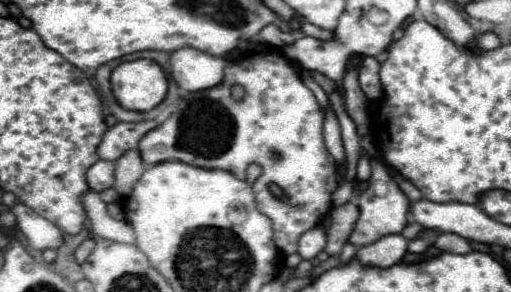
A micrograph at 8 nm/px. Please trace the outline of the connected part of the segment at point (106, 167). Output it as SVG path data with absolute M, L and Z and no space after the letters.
M96 161L86 171L86 181L92 191L104 191L114 185L114 163L110 161Z

